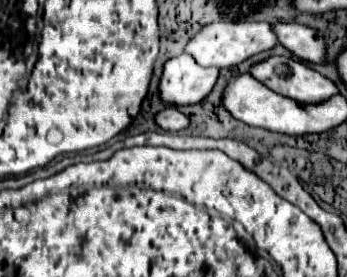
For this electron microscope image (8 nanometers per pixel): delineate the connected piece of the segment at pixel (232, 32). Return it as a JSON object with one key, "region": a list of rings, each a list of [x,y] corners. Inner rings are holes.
{"region":[[[216,21],[212,25],[204,25],[204,29],[200,29],[200,33],[196,33],[188,41],[188,45],[184,47],[184,53],[192,55],[198,65],[204,65],[204,67],[216,65],[218,69],[222,69],[222,67],[234,67],[234,65],[246,61],[248,57],[252,57],[252,55],[256,55],[260,51],[268,51],[276,43],[278,41],[276,41],[276,35],[272,33],[272,25],[270,23]]]}

